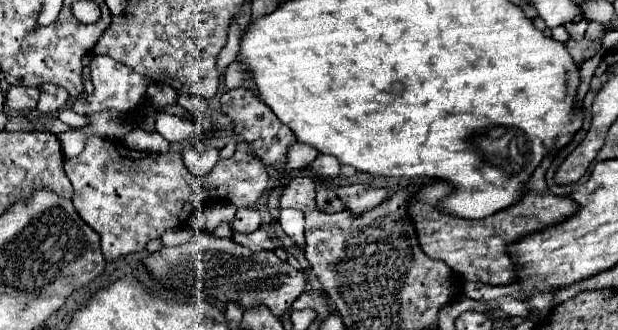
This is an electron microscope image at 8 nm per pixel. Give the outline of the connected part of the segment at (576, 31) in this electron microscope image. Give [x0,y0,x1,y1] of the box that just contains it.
[565,19,589,41]

